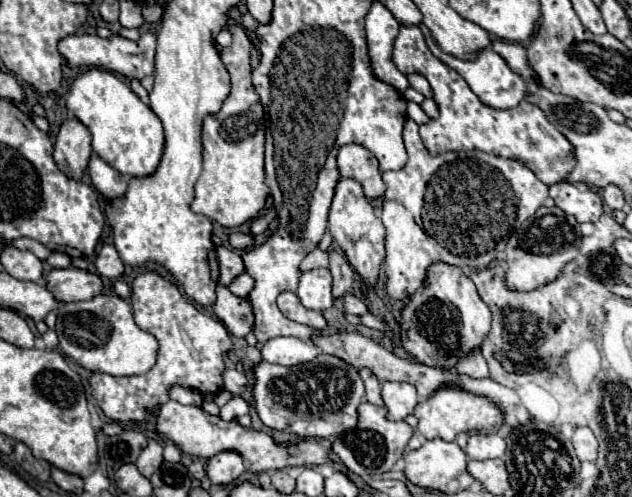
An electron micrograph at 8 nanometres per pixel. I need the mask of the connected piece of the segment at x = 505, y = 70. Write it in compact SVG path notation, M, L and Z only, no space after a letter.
M421 23L419 27L421 27L421 31L423 31L425 43L427 43L427 47L431 49L431 53L433 53L437 59L441 59L445 65L453 67L453 69L469 83L469 87L475 91L475 95L477 95L485 105L495 107L495 109L511 109L511 107L517 107L517 105L527 97L529 87L527 87L525 79L523 79L521 75L517 75L515 71L511 71L511 67L507 65L507 61L505 61L499 53L485 49L485 51L479 53L479 57L477 57L473 63L471 63L471 61L461 61L461 59L457 59L457 57L453 57L453 55L443 53L443 51L437 47L437 43L433 41L429 29L427 29L423 23Z

